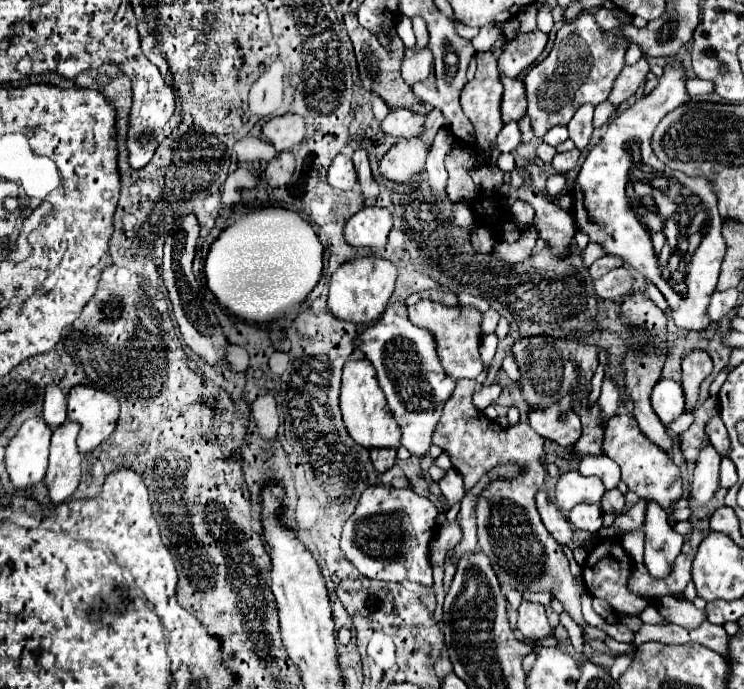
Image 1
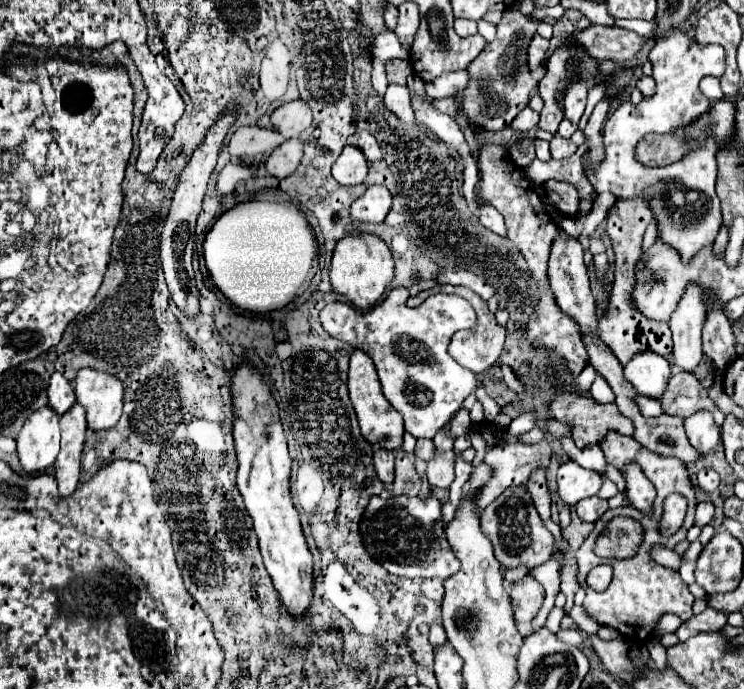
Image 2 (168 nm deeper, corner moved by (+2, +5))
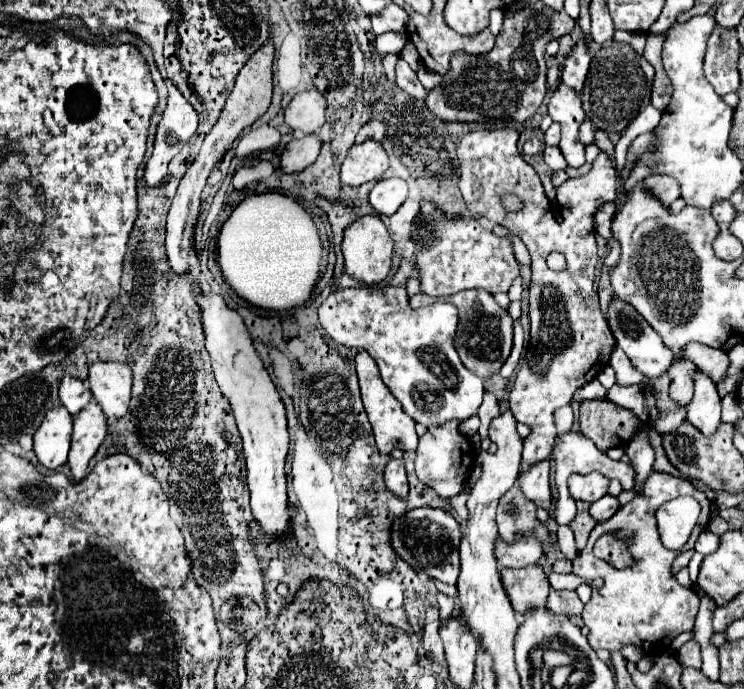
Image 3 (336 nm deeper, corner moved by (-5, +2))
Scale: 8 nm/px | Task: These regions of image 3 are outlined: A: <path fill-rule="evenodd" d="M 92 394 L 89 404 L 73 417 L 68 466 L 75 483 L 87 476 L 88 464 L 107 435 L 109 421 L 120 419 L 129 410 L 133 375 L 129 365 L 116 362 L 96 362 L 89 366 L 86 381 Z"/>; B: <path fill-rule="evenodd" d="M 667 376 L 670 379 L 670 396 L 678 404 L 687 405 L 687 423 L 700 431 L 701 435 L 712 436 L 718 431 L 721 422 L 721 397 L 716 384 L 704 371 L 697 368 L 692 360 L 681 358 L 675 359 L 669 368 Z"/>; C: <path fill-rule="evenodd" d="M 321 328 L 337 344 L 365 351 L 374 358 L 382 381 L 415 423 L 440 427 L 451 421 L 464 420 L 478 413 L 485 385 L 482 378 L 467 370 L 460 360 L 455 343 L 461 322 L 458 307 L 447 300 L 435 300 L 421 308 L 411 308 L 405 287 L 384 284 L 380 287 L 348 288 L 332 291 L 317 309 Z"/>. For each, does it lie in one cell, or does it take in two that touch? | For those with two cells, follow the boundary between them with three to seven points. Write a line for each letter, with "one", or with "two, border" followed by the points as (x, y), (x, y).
A: two, border (92, 399), (97, 403), (102, 415), (108, 421)
B: two, border (698, 370), (693, 376), (692, 397), (687, 405)
C: one

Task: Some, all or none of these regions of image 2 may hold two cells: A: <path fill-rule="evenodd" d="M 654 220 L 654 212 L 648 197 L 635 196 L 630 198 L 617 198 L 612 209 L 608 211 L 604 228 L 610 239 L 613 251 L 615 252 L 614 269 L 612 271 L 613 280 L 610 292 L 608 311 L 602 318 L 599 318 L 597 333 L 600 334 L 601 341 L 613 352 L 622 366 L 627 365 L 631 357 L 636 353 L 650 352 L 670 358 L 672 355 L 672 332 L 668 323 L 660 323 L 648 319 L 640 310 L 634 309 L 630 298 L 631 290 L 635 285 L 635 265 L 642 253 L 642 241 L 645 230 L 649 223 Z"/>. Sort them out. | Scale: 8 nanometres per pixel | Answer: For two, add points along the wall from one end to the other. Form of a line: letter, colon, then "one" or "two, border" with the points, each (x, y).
A: one

